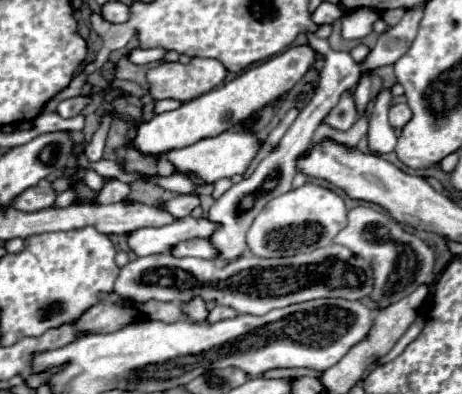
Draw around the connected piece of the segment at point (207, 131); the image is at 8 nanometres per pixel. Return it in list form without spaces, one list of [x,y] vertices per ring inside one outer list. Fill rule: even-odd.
[[[308,45],[302,47],[290,47],[284,53],[248,69],[246,73],[238,75],[230,83],[222,83],[220,87],[182,103],[174,111],[166,111],[160,115],[154,115],[150,121],[142,121],[136,129],[136,137],[132,141],[132,147],[140,151],[144,157],[158,157],[172,149],[188,147],[200,139],[216,137],[228,129],[238,127],[242,121],[252,117],[258,109],[272,103],[274,99],[288,93],[310,69],[316,59],[316,51]]]

